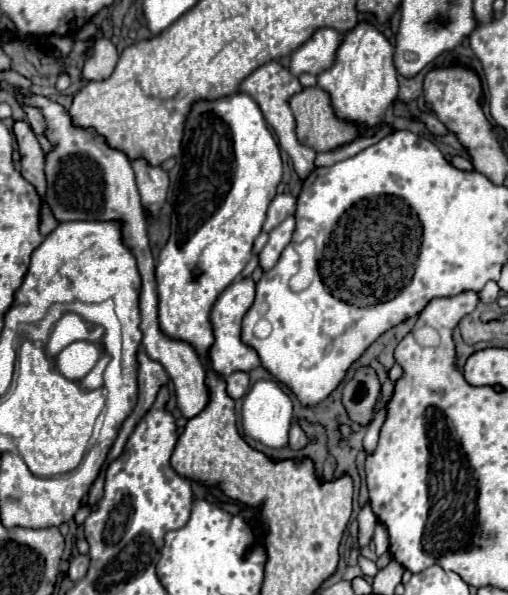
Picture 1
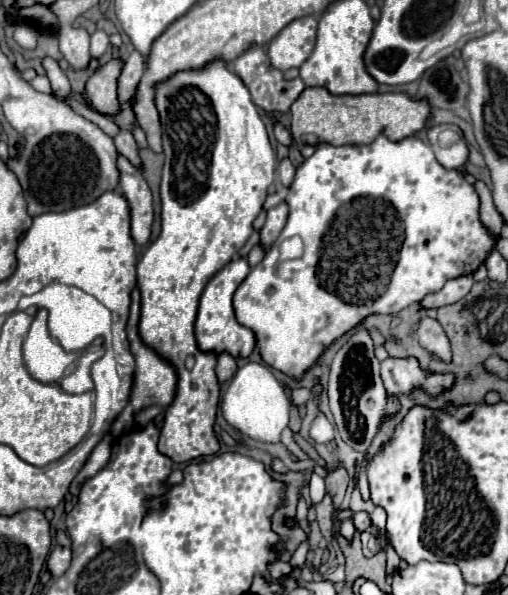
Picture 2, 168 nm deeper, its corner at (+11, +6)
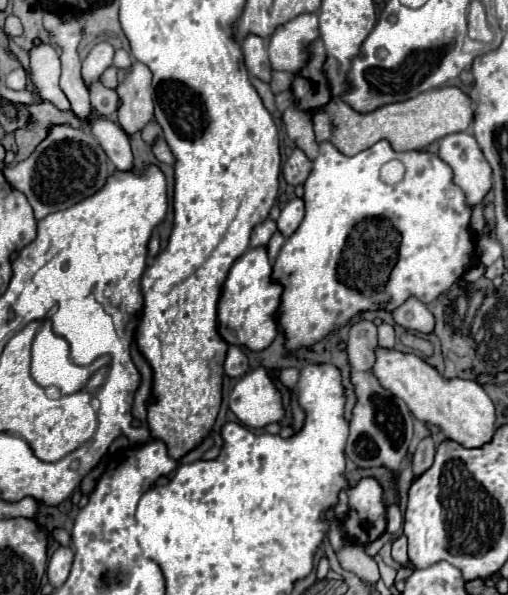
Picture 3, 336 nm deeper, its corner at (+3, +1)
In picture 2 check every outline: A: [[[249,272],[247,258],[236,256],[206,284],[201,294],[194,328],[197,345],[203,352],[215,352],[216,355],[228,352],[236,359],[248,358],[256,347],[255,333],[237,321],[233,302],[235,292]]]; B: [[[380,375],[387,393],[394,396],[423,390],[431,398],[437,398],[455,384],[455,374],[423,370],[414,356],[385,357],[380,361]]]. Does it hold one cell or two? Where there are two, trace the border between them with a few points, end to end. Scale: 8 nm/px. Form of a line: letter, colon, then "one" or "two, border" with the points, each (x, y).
A: one
B: one

